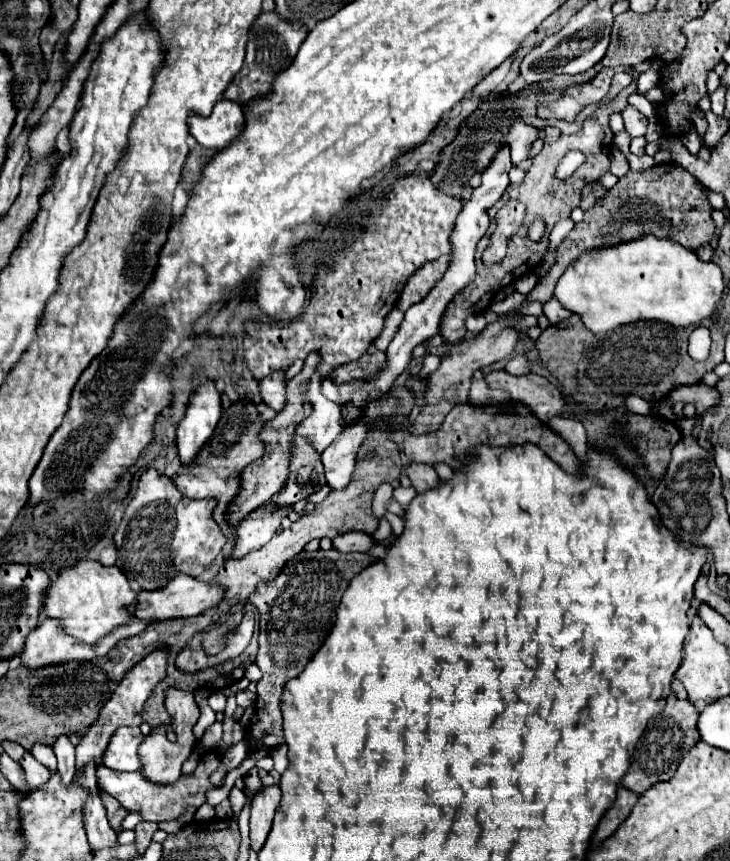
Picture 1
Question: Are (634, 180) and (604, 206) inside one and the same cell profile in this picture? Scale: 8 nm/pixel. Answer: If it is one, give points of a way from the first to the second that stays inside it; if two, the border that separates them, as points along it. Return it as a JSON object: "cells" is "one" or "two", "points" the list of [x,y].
{"cells":"one","points":[[617,189]]}

